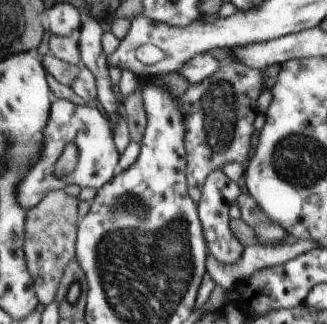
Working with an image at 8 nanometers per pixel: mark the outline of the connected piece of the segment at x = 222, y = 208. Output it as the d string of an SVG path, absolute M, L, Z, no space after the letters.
M223 169L212 171L208 175L201 190L200 197L197 202L198 213L200 215L200 223L204 227L204 239L207 240L208 253L218 263L234 263L236 259L240 259L243 254L243 244L232 235L230 224L228 223L228 209L234 203L234 199L238 197L238 185L227 175L224 175Z

